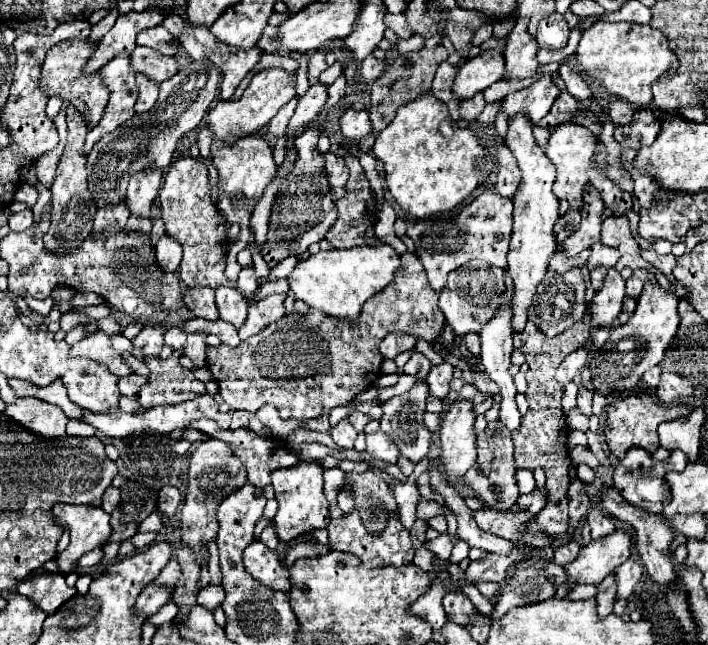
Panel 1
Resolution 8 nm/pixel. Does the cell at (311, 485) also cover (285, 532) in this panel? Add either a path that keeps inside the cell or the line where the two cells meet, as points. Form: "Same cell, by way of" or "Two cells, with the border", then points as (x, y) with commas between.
Same cell, by way of (285, 519)

